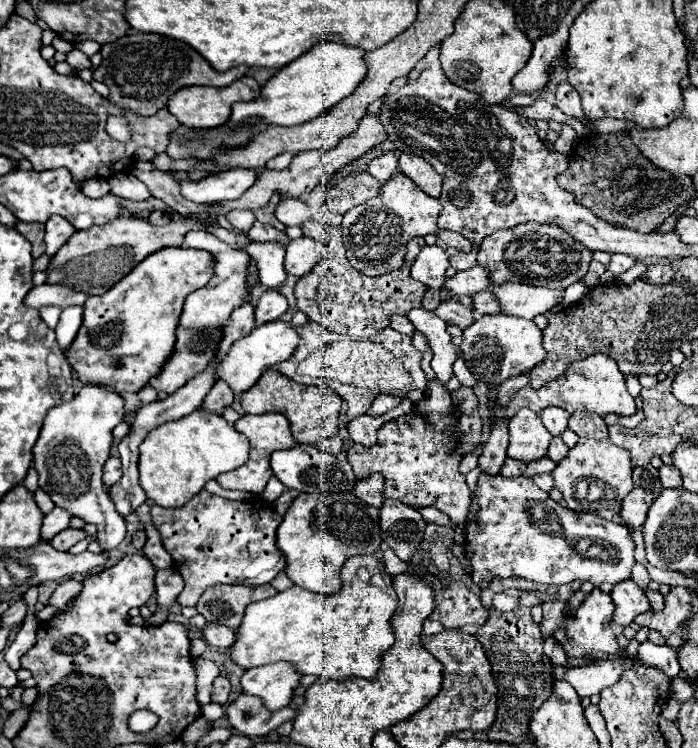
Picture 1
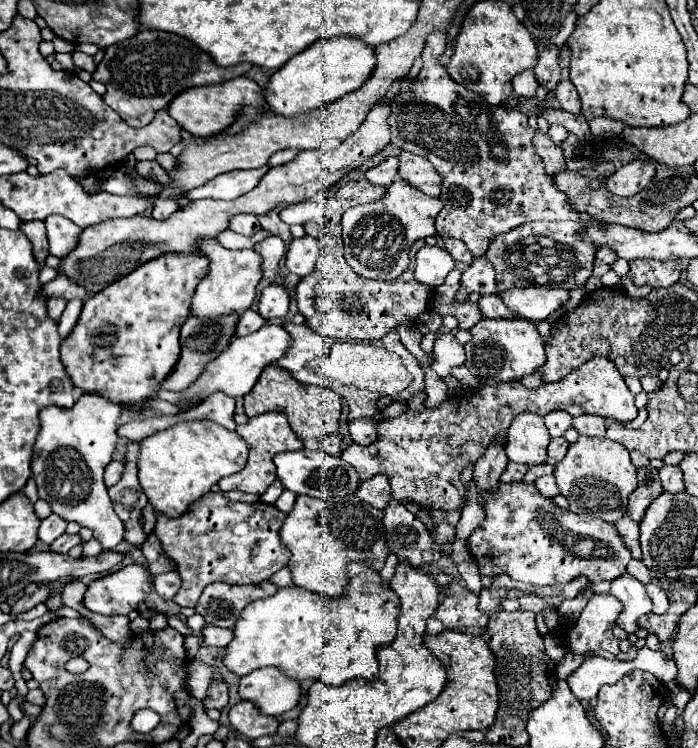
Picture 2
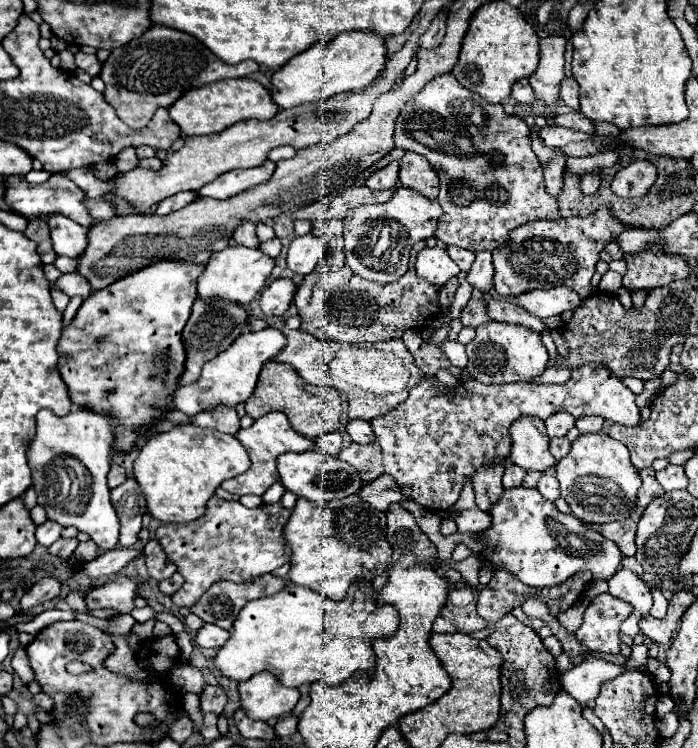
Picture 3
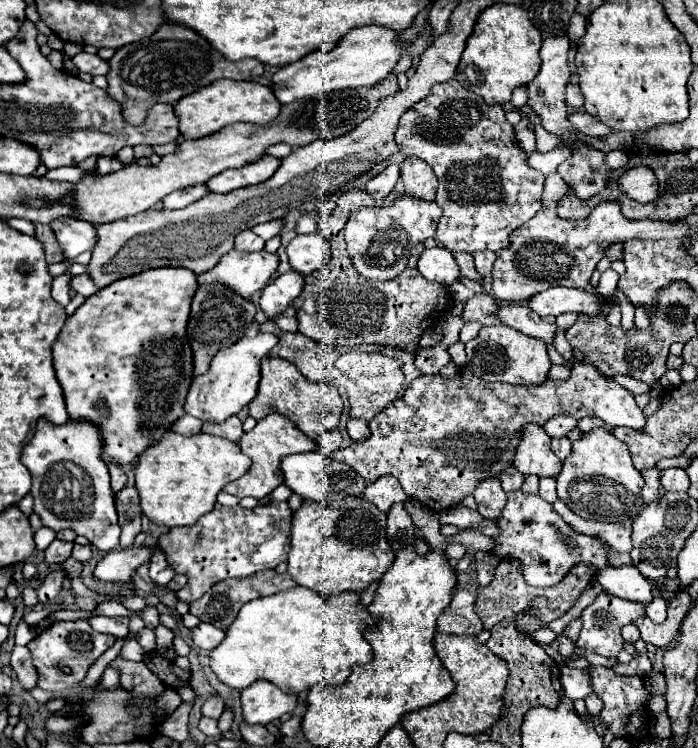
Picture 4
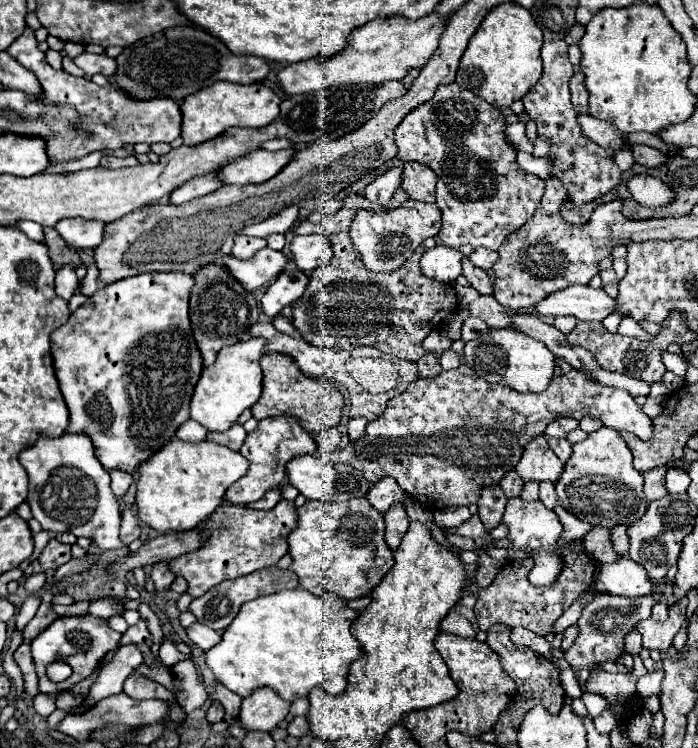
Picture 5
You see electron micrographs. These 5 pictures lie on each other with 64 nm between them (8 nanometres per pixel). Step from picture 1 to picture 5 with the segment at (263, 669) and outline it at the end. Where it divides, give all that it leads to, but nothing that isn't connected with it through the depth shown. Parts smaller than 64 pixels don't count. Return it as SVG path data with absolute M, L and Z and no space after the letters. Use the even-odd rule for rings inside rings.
M256 688L252 696L242 698L242 710L238 720L244 730L270 732L286 718L288 712L290 704L286 700L280 700L280 696L272 692L272 688Z

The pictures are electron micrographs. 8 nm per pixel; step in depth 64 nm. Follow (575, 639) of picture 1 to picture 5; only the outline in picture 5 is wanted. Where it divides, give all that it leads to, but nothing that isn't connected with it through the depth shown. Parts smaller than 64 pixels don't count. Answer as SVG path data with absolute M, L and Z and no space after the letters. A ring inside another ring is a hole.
M598 594L586 608L584 608L584 626L580 628L580 644L584 648L584 662L570 664L572 668L578 666L592 666L594 662L618 660L624 652L624 634L634 630L636 624L644 618L650 618L650 610L656 604L654 596L642 598L622 598L612 594Z

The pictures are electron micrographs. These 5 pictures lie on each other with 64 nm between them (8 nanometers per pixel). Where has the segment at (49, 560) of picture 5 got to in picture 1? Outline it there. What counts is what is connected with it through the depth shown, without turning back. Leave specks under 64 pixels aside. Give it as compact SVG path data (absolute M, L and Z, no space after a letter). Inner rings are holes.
M66 528L66 530L62 530L62 532L58 532L54 538L52 538L52 546L56 548L56 550L68 550L70 546L74 546L76 542L80 542L80 540L84 540L86 538L86 532L84 530L76 530L76 528Z

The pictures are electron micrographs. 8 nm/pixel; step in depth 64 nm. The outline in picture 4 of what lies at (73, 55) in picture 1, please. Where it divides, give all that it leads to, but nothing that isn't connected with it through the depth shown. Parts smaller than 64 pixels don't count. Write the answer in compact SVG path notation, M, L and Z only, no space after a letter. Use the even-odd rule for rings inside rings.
M80 52L72 58L74 66L80 70L80 72L88 72L90 76L96 76L96 74L106 74L108 72L108 62L102 60L98 54L88 54L88 52Z

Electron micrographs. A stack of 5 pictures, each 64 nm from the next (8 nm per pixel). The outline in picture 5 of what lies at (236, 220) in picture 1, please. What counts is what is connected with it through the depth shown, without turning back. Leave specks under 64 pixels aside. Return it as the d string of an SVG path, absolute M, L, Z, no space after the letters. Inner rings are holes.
M240 234L240 236L236 236L236 240L234 240L232 254L238 256L238 258L242 258L242 260L246 260L246 258L250 258L254 252L258 252L258 250L264 248L264 246L266 246L266 240L264 240L264 238L254 238L254 236L244 236L244 234Z

